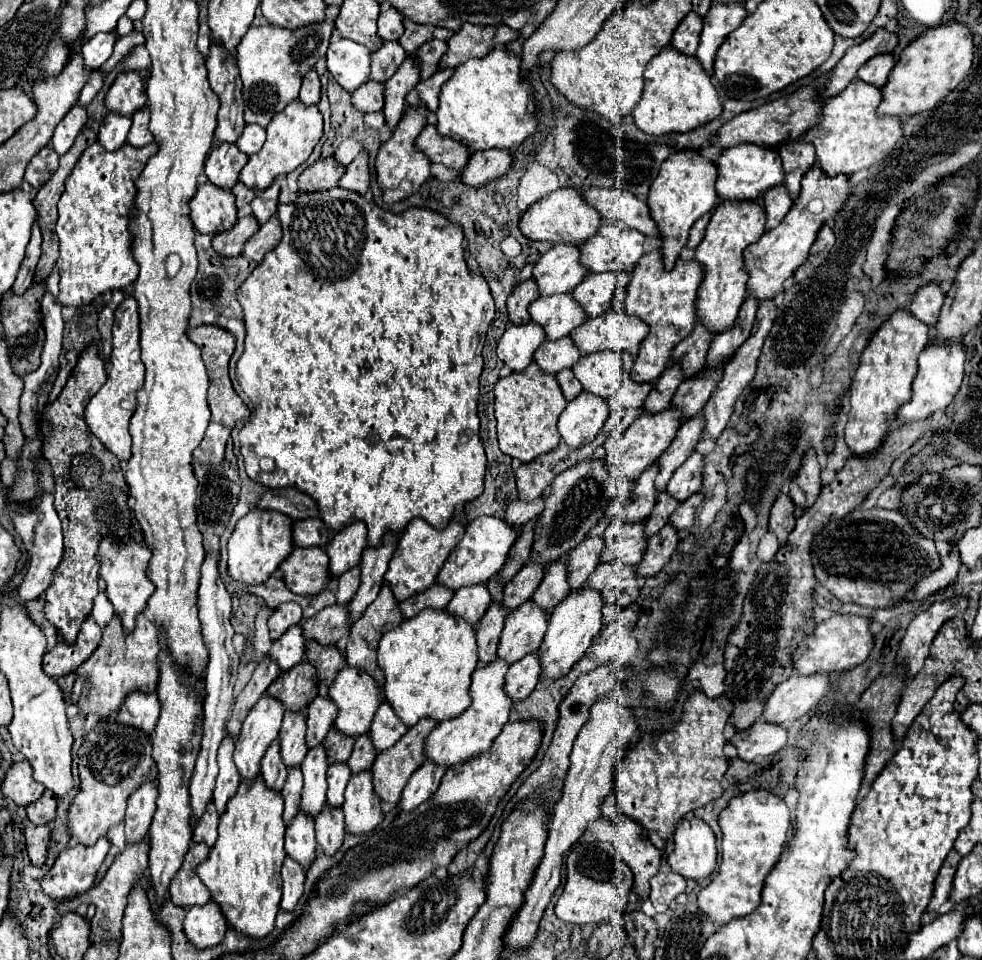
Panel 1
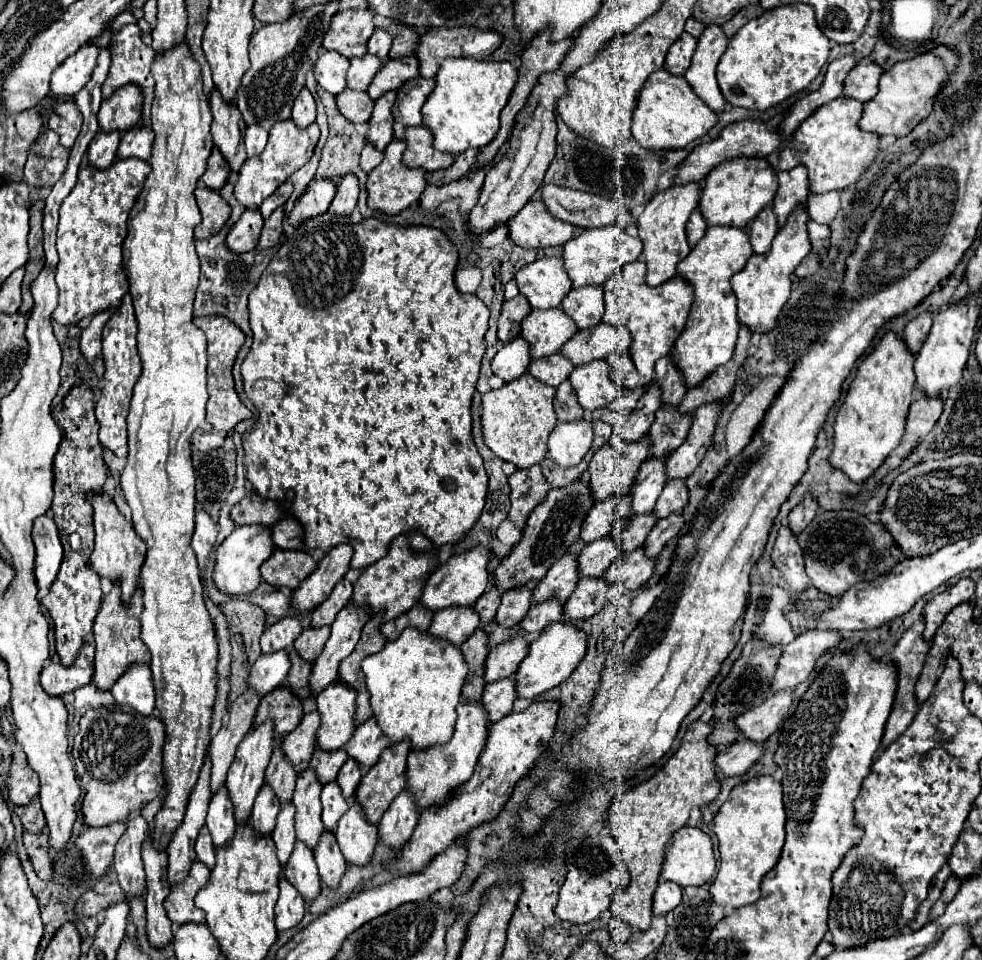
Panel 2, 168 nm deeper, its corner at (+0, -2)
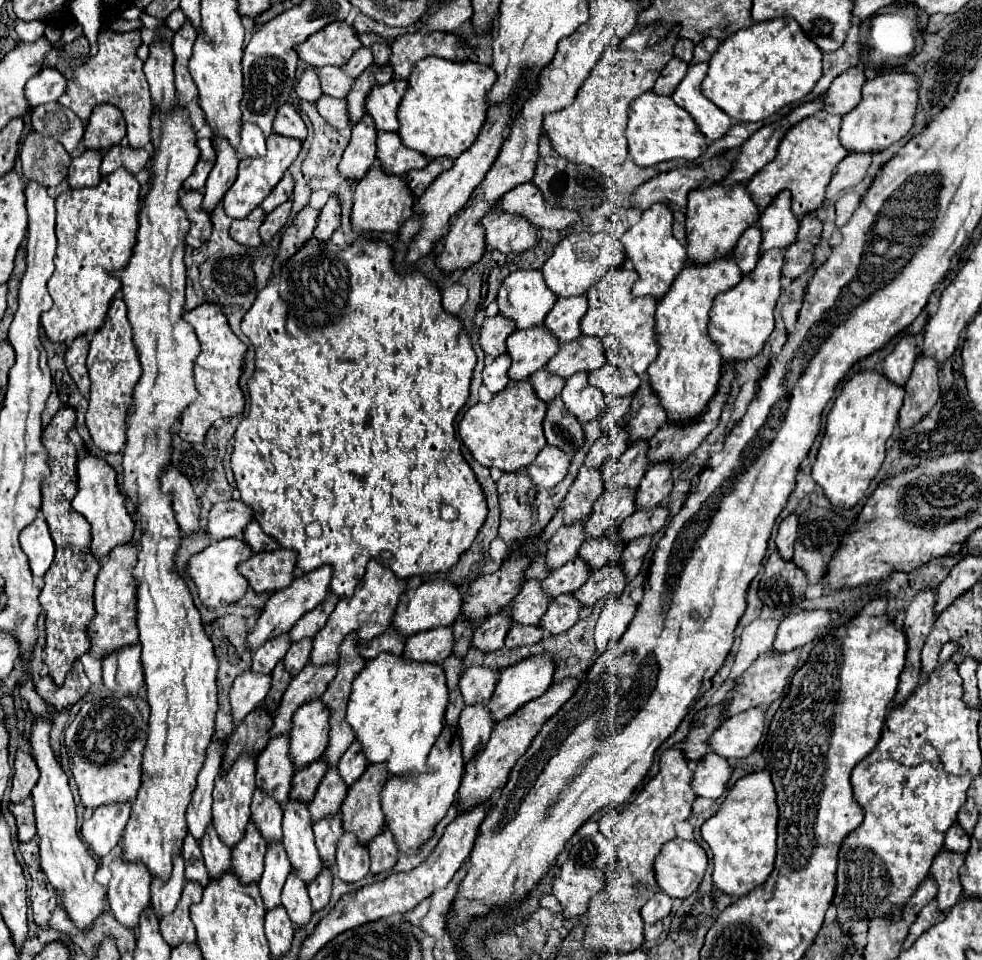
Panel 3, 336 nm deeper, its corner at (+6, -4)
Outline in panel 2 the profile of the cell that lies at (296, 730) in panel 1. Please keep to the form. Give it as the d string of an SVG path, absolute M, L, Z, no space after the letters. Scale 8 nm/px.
M275 744L275 750L273 750L273 756L271 756L271 762L267 766L267 772L265 772L265 784L271 786L271 790L275 792L277 800L281 804L289 802L291 800L291 794L295 790L295 780L297 780L297 774L291 766L291 762L279 752L281 748Z

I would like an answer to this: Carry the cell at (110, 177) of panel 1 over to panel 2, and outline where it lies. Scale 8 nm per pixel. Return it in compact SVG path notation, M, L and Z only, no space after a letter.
M137 158L117 160L107 170L85 168L71 194L61 202L57 232L57 286L59 306L53 320L71 326L103 310L115 310L127 294L129 284L121 266L121 248L127 236L127 218L143 190L149 164Z

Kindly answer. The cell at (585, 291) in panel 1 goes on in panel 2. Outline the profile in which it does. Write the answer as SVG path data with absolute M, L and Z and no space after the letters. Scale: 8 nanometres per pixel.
M581 286L573 288L561 302L563 312L577 324L579 330L593 328L603 318L603 288L601 286Z

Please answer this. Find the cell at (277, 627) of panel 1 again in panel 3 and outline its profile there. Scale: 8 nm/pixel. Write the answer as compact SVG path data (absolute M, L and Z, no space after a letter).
M281 634L273 640L267 640L255 654L253 654L253 670L255 672L271 672L275 668L275 664L285 656L285 652L289 650L291 640L289 634Z

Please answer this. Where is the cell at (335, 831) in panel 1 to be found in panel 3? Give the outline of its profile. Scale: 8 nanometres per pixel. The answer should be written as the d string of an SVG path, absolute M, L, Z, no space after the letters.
M323 866L321 872L317 874L317 878L313 880L313 884L307 886L313 910L321 910L327 906L327 902L331 898L331 886L333 886L333 870Z

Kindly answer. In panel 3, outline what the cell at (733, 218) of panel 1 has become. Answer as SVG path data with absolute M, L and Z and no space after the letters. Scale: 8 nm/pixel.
M733 254L707 264L687 262L673 280L669 292L659 300L655 330L661 348L659 356L647 368L647 376L653 380L653 390L661 396L661 404L665 404L671 422L689 422L701 416L707 400L711 400L717 390L723 358L719 354L719 346L709 336L709 310L715 296L739 284L741 276L743 274L735 264Z

